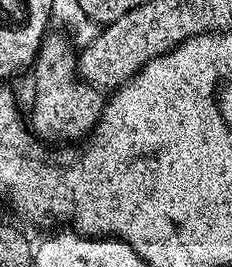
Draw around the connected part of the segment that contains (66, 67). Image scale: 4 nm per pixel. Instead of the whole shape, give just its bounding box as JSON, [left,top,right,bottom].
[31,38,106,142]

